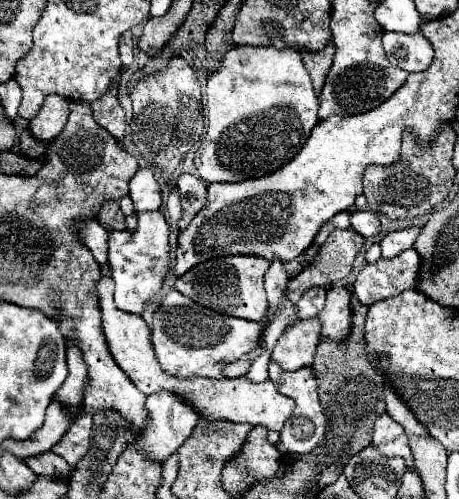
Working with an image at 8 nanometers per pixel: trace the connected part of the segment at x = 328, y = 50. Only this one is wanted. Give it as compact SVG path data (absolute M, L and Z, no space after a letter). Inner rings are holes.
M329 41L327 47L321 49L321 51L301 51L301 57L303 57L305 69L307 69L309 75L311 75L313 89L315 89L317 95L319 95L323 83L325 83L323 79L325 79L329 67L331 67L333 53L335 53L335 45L333 45L333 41Z

